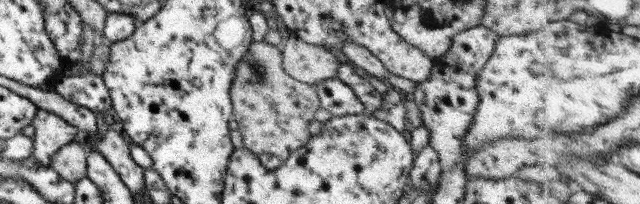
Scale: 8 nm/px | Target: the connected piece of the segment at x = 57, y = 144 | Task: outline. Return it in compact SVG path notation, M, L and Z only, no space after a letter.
M38 109L31 122L34 126L34 150L29 162L32 166L50 166L52 155L64 144L72 142L78 128L68 124L55 112Z

